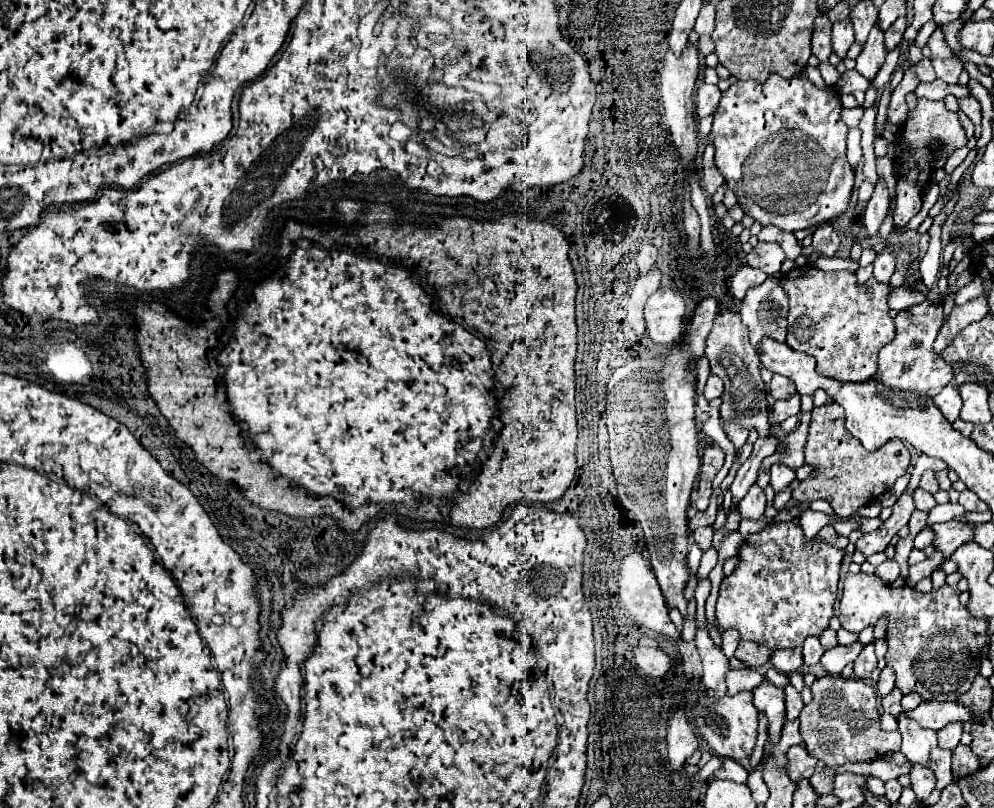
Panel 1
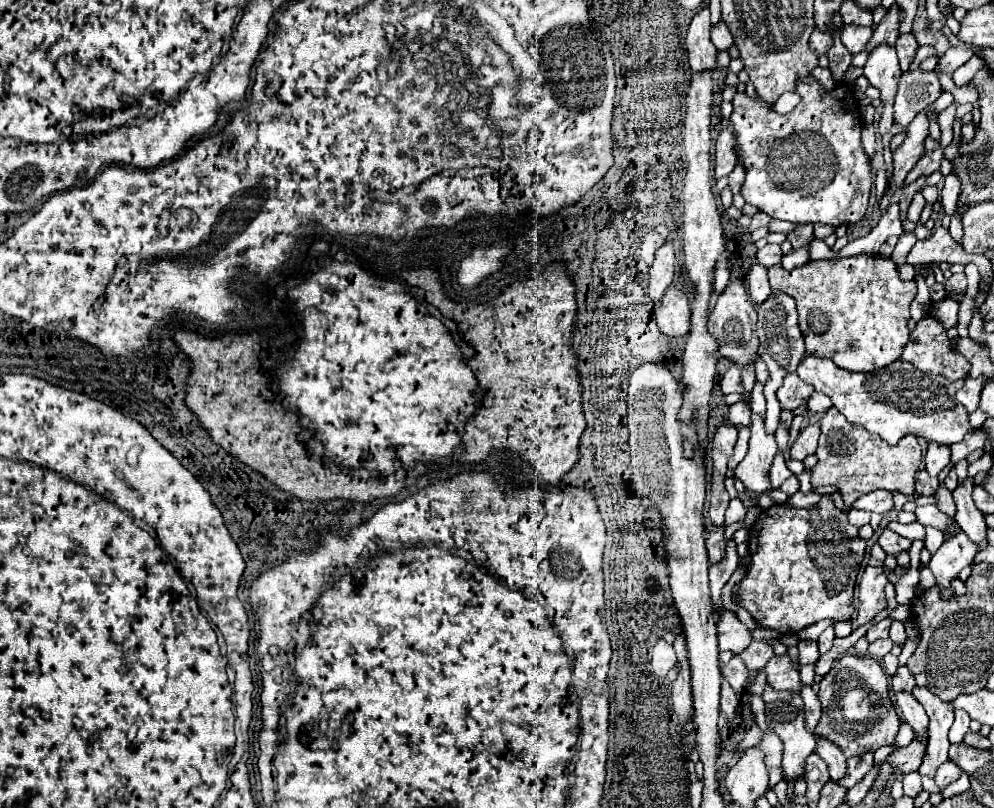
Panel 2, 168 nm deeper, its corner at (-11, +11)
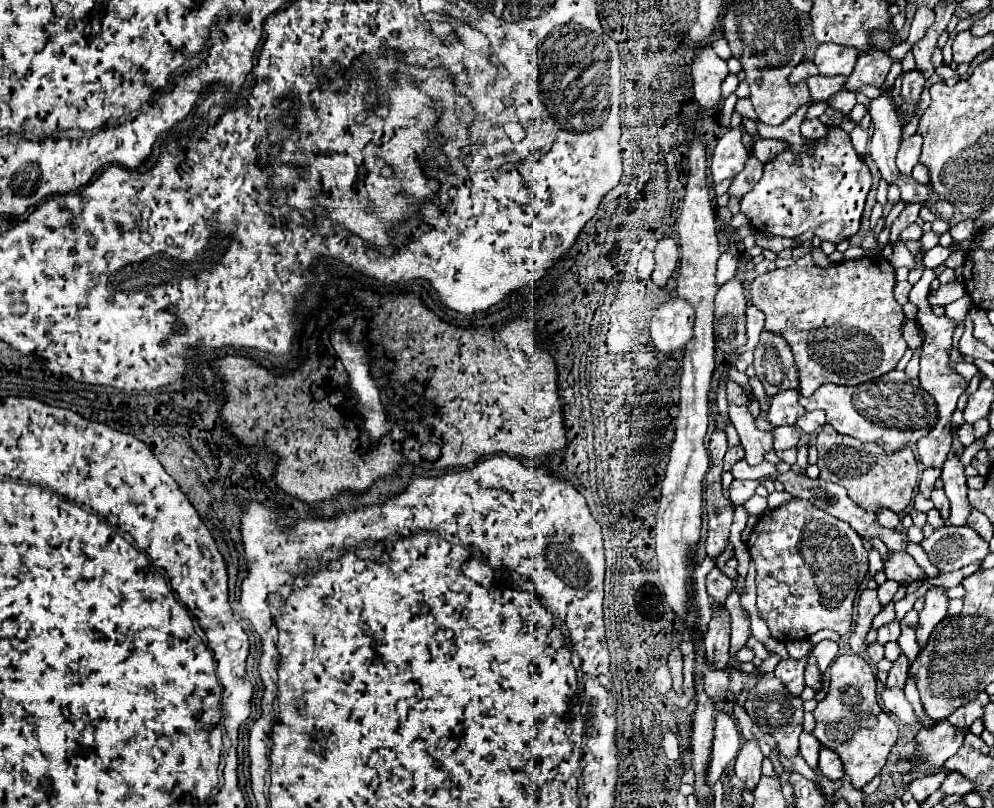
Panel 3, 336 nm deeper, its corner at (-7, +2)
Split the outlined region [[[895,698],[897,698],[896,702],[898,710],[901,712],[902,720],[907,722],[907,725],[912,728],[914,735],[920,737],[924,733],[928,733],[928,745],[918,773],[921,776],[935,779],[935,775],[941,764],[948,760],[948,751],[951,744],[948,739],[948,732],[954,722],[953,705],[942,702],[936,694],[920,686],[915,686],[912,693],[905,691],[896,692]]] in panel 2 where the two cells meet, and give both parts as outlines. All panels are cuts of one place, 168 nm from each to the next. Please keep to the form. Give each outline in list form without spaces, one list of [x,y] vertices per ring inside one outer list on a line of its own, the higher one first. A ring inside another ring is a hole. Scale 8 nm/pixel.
[[[915,686],[912,694],[923,705],[929,719],[928,745],[918,773],[921,776],[935,779],[941,764],[948,760],[951,744],[948,732],[954,722],[953,705],[942,702],[936,694],[924,687]]]
[[[900,691],[896,692],[898,710],[901,712],[901,717],[907,725],[912,728],[914,735],[917,737],[927,733],[929,719],[923,705],[919,703],[912,693]]]

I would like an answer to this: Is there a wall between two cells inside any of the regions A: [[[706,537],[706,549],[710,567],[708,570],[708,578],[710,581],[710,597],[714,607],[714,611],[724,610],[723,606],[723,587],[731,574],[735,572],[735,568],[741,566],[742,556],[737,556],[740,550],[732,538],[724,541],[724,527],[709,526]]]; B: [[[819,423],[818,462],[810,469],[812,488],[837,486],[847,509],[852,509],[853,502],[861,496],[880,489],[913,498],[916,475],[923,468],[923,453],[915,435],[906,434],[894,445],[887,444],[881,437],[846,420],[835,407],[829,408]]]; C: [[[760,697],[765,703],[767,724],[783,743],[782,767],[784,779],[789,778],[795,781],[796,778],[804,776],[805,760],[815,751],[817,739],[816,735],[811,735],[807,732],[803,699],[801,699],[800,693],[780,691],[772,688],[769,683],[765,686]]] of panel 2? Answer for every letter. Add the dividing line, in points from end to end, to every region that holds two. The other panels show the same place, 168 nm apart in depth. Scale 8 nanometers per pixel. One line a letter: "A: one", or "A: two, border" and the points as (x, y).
A: two, border (726, 541), (725, 554), (719, 561), (710, 565)
B: one
C: one

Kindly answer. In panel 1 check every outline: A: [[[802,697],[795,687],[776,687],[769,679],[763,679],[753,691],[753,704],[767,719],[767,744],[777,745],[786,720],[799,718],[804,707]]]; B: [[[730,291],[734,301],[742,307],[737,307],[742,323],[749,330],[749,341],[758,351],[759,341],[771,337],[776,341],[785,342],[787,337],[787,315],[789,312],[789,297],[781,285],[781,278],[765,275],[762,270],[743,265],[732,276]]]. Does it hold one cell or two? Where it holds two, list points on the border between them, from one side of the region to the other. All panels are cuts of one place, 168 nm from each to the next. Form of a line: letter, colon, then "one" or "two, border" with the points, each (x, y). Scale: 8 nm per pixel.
A: two, border (783, 688), (784, 711), (787, 719)
B: two, border (767, 276), (759, 284), (753, 286), (738, 301)

